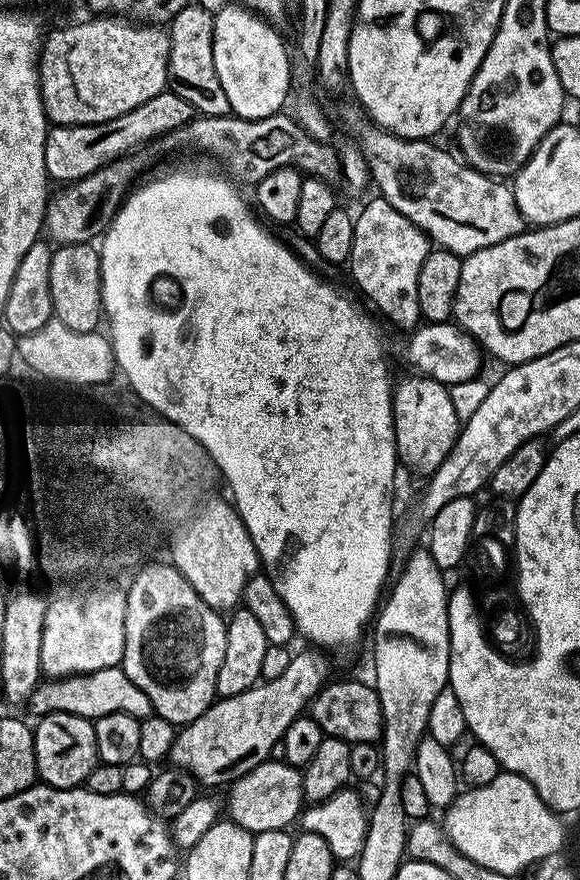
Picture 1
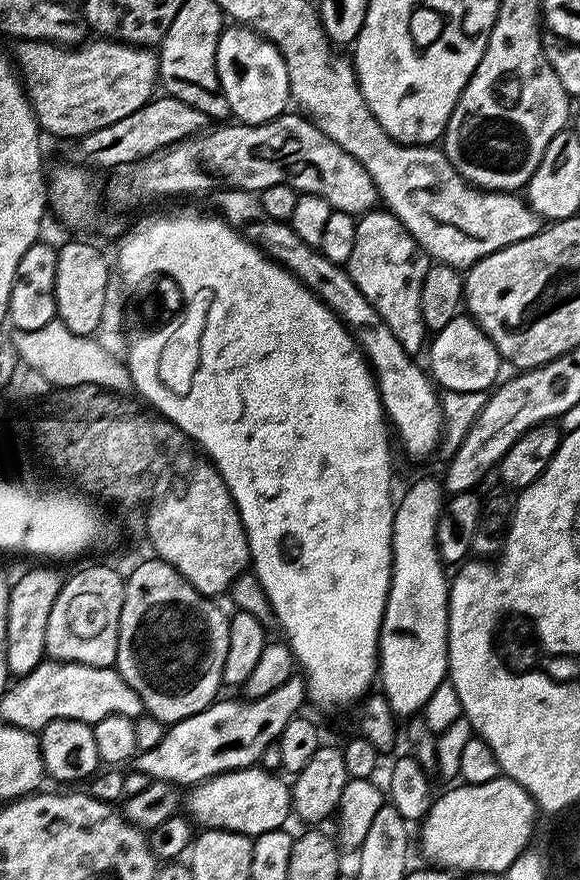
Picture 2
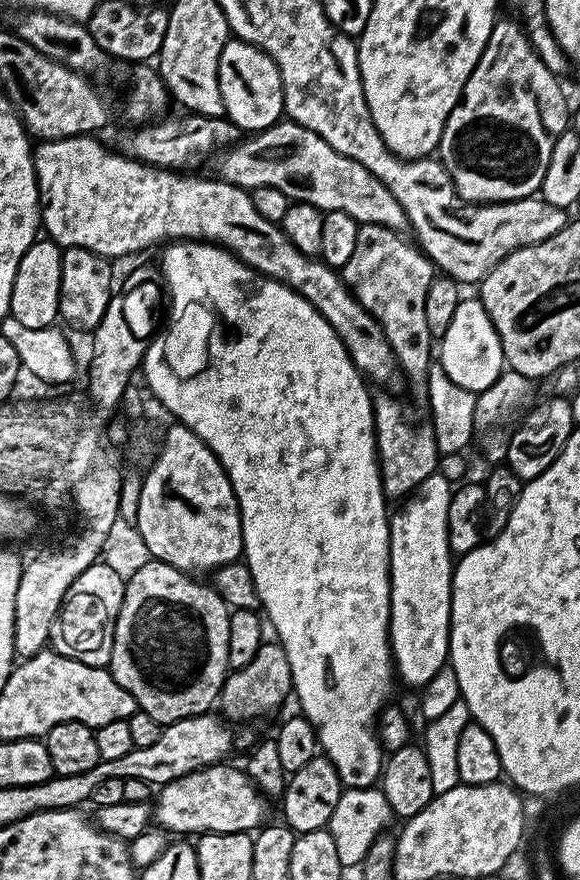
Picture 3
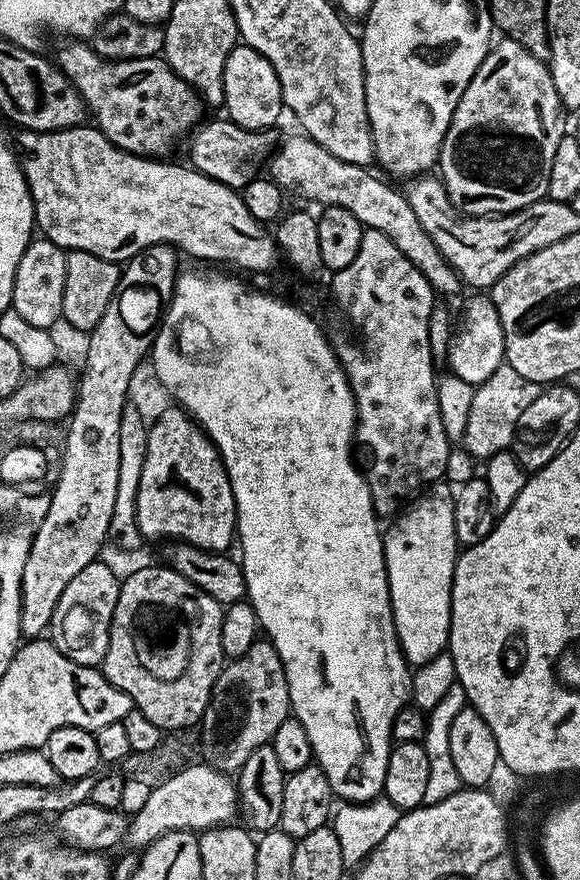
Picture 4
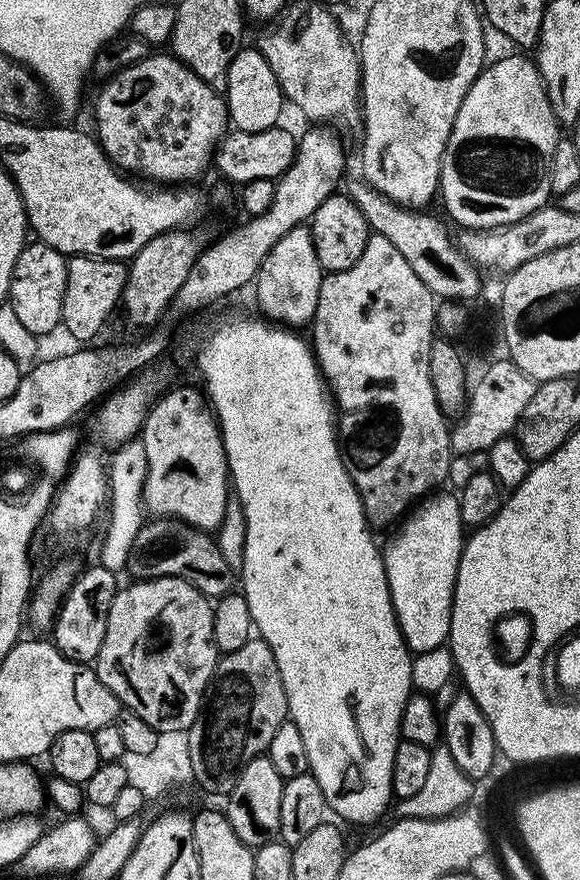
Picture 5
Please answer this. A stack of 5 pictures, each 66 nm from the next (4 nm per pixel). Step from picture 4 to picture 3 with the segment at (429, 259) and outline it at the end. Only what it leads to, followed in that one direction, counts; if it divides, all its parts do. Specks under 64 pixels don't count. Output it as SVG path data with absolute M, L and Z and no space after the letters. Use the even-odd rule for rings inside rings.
M281 120L265 131L249 135L223 149L217 158L219 170L217 173L228 184L249 190L262 186L273 186L274 189L286 194L289 201L312 205L323 213L350 214L350 218L354 218L359 225L386 226L401 234L409 231L410 225L406 218L406 210L402 210L402 206L398 206L398 198L394 198L394 194L390 194L390 190L386 190L386 186L382 186L382 182L378 182L378 178L374 178L374 174L370 174L370 170L366 170L366 166L354 162L354 158L346 158L346 154L338 154L338 150L334 150L330 146L330 142L320 138L314 131L306 130L301 124Z

